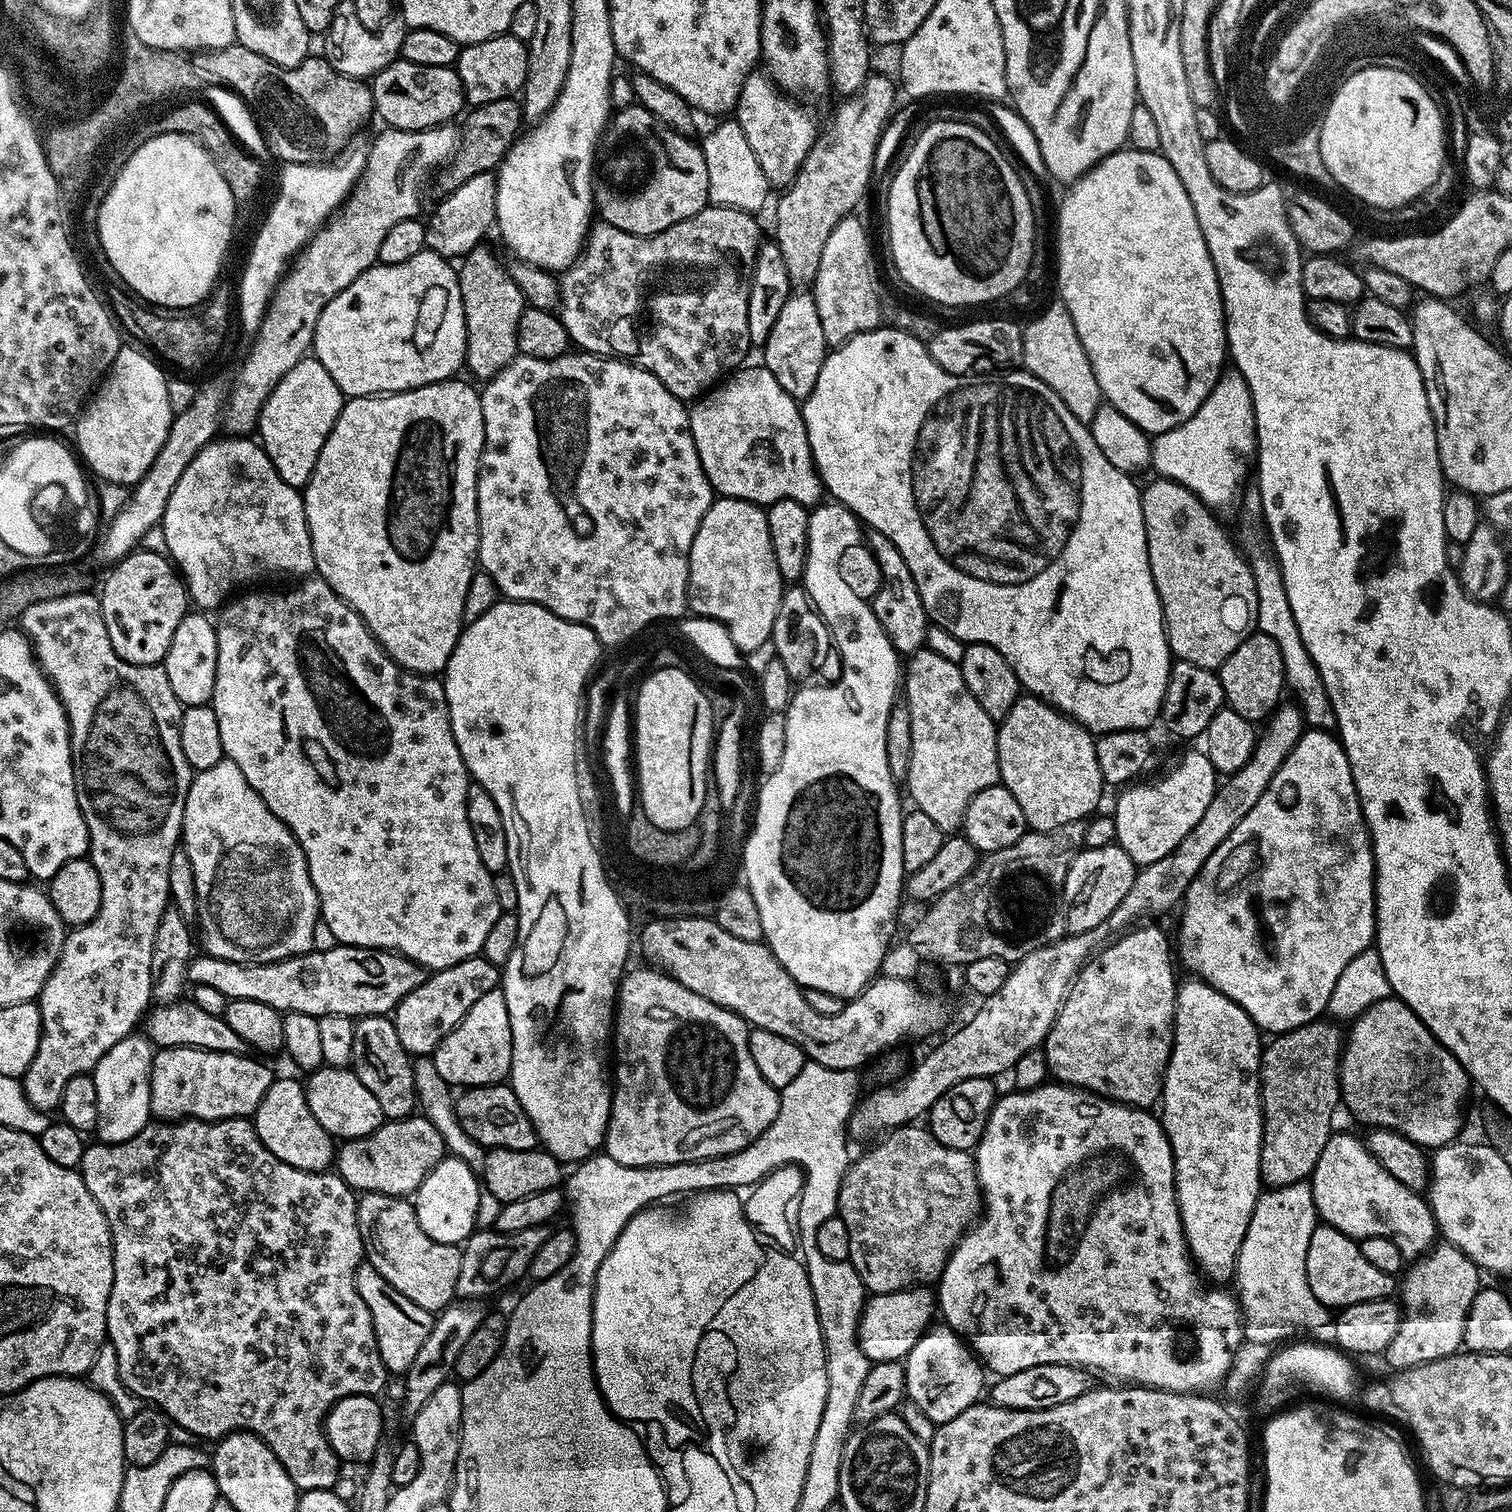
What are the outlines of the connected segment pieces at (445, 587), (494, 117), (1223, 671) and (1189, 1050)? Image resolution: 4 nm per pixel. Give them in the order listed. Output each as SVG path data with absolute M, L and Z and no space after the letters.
M460 378L450 380L442 380L438 384L427 384L421 388L411 388L408 392L389 392L379 396L353 396L345 399L344 409L338 414L338 422L334 422L334 430L330 430L330 434L326 438L326 442L322 446L322 450L318 454L318 462L314 466L312 476L308 479L307 484L302 489L304 498L304 509L306 510L306 522L310 530L310 538L312 539L312 549L314 550L314 562L316 563L315 571L318 573L319 579L325 580L339 596L345 600L350 607L364 619L364 624L370 630L370 634L380 645L386 650L389 658L400 665L405 672L414 672L418 676L435 677L437 674L443 673L444 667L448 664L450 654L454 650L454 646L458 642L462 629L465 627L464 607L466 606L466 590L470 586L470 578L473 572L478 568L478 553L480 551L480 523L478 522L478 502L476 501L476 483L478 482L478 474L480 473L480 455L484 449L484 419L482 418L482 402L480 401L480 392L472 389L470 385L463 384Z
M509 98L493 104L481 104L473 107L471 111L467 113L467 116L469 115L468 121L462 124L459 148L456 149L456 153L452 155L447 165L441 168L438 173L441 193L447 194L454 191L458 186L462 186L462 182L474 178L474 174L499 169L504 156L521 135L522 113L519 99Z
M1259 630L1253 631L1246 642L1242 642L1242 646L1238 646L1238 650L1234 650L1226 662L1222 662L1218 675L1222 682L1225 705L1253 722L1267 721L1281 703L1280 695L1286 692L1282 650L1278 650L1278 642L1274 642L1274 638Z
M1199 978L1181 979L1176 985L1176 1013L1172 1023L1172 1053L1168 1059L1168 1069L1164 1075L1164 1090L1162 1105L1164 1109L1158 1112L1164 1126L1164 1132L1170 1142L1170 1150L1174 1154L1174 1182L1176 1183L1176 1201L1184 1227L1184 1237L1188 1243L1188 1255L1192 1257L1195 1267L1205 1277L1208 1276L1213 1285L1224 1286L1236 1275L1236 1259L1242 1246L1242 1238L1246 1238L1246 1230L1250 1226L1250 1218L1254 1214L1254 1206L1262 1191L1260 1179L1260 1155L1262 1154L1262 1134L1264 1133L1264 1109L1260 1102L1260 1057L1262 1055L1262 1033L1256 1023L1226 994L1214 990L1206 981Z

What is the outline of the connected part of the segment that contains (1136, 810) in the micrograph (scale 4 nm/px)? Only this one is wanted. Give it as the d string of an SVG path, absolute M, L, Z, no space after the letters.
M1203 750L1188 752L1173 772L1165 774L1153 784L1133 783L1125 787L1116 800L1116 844L1137 866L1153 864L1158 858L1166 858L1202 822L1206 806L1216 797L1218 773Z

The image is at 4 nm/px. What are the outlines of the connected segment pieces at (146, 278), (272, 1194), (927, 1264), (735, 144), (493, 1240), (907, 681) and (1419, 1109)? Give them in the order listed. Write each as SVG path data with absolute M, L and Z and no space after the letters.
M161 132L149 135L145 144L140 144L128 156L128 161L120 168L120 173L112 176L112 184L109 186L104 200L101 202L97 214L97 230L101 238L102 250L112 267L112 272L118 277L121 284L132 289L137 297L149 300L158 306L170 306L171 308L195 308L204 303L212 295L217 287L216 279L220 276L220 267L224 264L224 255L232 244L232 227L236 224L236 208L238 202L230 194L230 186L226 186L226 178L218 170L209 154L197 140L190 136L183 136L181 132Z
M185 1118L175 1122L149 1122L134 1138L126 1142L117 1144L101 1144L92 1142L85 1147L84 1156L80 1160L78 1169L80 1177L86 1182L86 1190L94 1194L94 1202L102 1206L102 1214L106 1214L106 1222L110 1226L112 1235L112 1257L114 1258L114 1282L112 1283L112 1293L106 1306L106 1322L108 1323L107 1339L114 1346L116 1357L118 1358L118 1374L122 1382L135 1396L142 1402L155 1406L168 1417L169 1421L177 1428L184 1428L192 1437L199 1438L209 1442L221 1440L229 1432L253 1432L266 1447L273 1452L282 1462L286 1474L297 1486L300 1492L309 1492L310 1490L322 1490L323 1488L333 1489L335 1482L342 1475L341 1461L337 1460L334 1450L324 1433L324 1420L328 1416L329 1410L336 1405L338 1401L347 1396L374 1396L379 1397L380 1391L384 1388L384 1383L390 1380L390 1374L384 1368L382 1358L378 1354L378 1342L374 1334L374 1322L370 1318L370 1310L366 1310L366 1302L362 1302L362 1294L358 1294L356 1289L356 1271L358 1266L365 1259L364 1243L362 1234L358 1230L358 1218L356 1210L358 1207L357 1193L345 1182L343 1178L335 1171L325 1170L323 1172L307 1172L298 1170L270 1154L266 1146L258 1138L253 1121L248 1118L237 1118L234 1120L194 1120Z
M924 1126L893 1128L876 1143L865 1156L857 1160L855 1157L849 1163L838 1190L836 1210L848 1235L847 1261L854 1266L861 1285L872 1294L902 1292L917 1282L939 1281L952 1249L982 1212L982 1193L973 1153L942 1146Z
M724 118L717 124L720 125L702 140L709 201L713 205L759 213L759 208L767 202L770 193L766 174L762 174L762 166L758 166L758 158L754 158L754 150L750 150L750 142L746 142L746 134L742 134L742 126L738 126L736 119Z
M547 1227L518 1230L514 1234L495 1230L473 1232L462 1245L456 1296L465 1301L484 1302L487 1296L510 1287L515 1280L525 1279L528 1276L530 1262L534 1254L538 1254L542 1242L546 1242L548 1233Z
M927 646L919 648L913 656L907 657L906 667L902 672L902 692L906 697L906 703L910 710L910 727L913 746L910 751L909 772L906 779L908 792L912 795L915 807L922 814L930 814L930 818L934 818L934 822L938 822L940 829L945 834L956 834L961 831L964 815L968 809L968 804L974 798L974 794L978 794L982 790L986 790L991 784L997 783L1000 778L1000 767L998 766L998 746L996 745L996 729L997 721L990 718L990 714L986 714L986 710L982 710L982 706L978 706L978 698L974 698L974 694L970 694L970 690L966 690L966 682L960 673L959 663L947 661L938 653L934 653Z
M1389 998L1370 1005L1365 1012L1351 1021L1349 1028L1352 1029L1347 1029L1344 1051L1340 1053L1340 1094L1343 1107L1348 1107L1362 1123L1368 1124L1367 1126L1372 1128L1389 1128L1391 1132L1400 1132L1406 1138L1410 1138L1410 1142L1414 1142L1419 1148L1425 1150L1435 1150L1444 1144L1453 1143L1459 1137L1456 1135L1460 1132L1460 1111L1464 1108L1464 1099L1468 1096L1468 1088L1470 1089L1468 1072L1460 1065L1458 1058L1451 1056L1432 1037L1428 1027L1420 1021L1418 1014L1414 1014L1414 1010L1410 1010L1410 1006L1406 1006L1401 1000L1395 998Z

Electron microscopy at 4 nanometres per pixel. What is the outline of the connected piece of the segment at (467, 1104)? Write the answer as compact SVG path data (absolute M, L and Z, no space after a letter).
M507 1083L488 1084L485 1088L470 1088L461 1091L461 1096L455 1097L456 1118L462 1130L474 1138L485 1148L509 1148L510 1150L530 1150L537 1147L536 1131L514 1090Z

